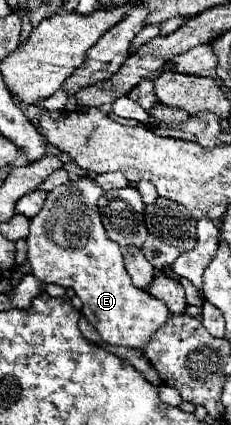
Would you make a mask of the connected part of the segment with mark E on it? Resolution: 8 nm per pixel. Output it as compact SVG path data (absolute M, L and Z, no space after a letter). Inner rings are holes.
M83 176L75 182L69 180L51 190L43 210L31 218L27 262L37 280L75 290L83 302L81 312L85 320L93 324L105 342L127 348L143 348L169 318L169 310L161 300L133 286L123 266L119 244L107 238L101 224L95 204L101 196L103 188L91 176Z

